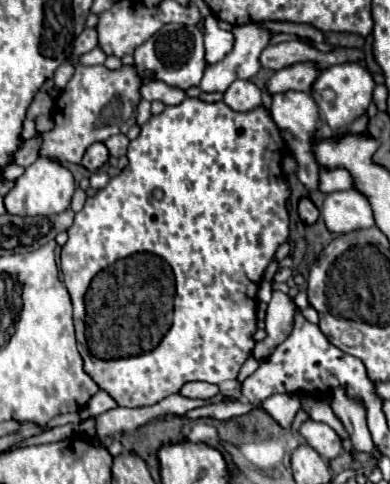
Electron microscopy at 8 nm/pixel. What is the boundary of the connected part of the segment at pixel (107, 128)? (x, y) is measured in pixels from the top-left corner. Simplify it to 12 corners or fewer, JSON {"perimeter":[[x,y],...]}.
{"perimeter":[[83,67],[55,101],[39,157],[81,163],[135,125],[133,67]]}

